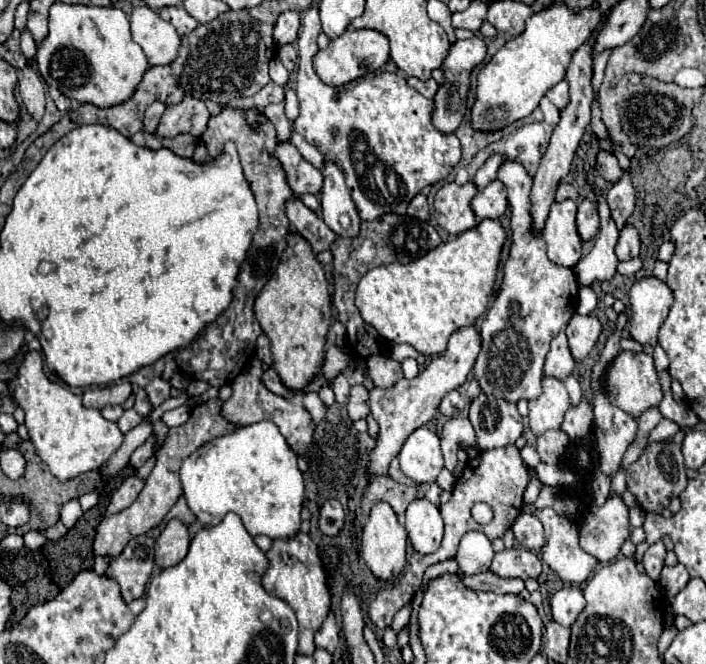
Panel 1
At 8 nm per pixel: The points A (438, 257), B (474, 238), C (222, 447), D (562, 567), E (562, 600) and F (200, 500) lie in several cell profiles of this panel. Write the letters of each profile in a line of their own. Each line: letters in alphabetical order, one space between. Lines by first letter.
A B
C F
D
E

